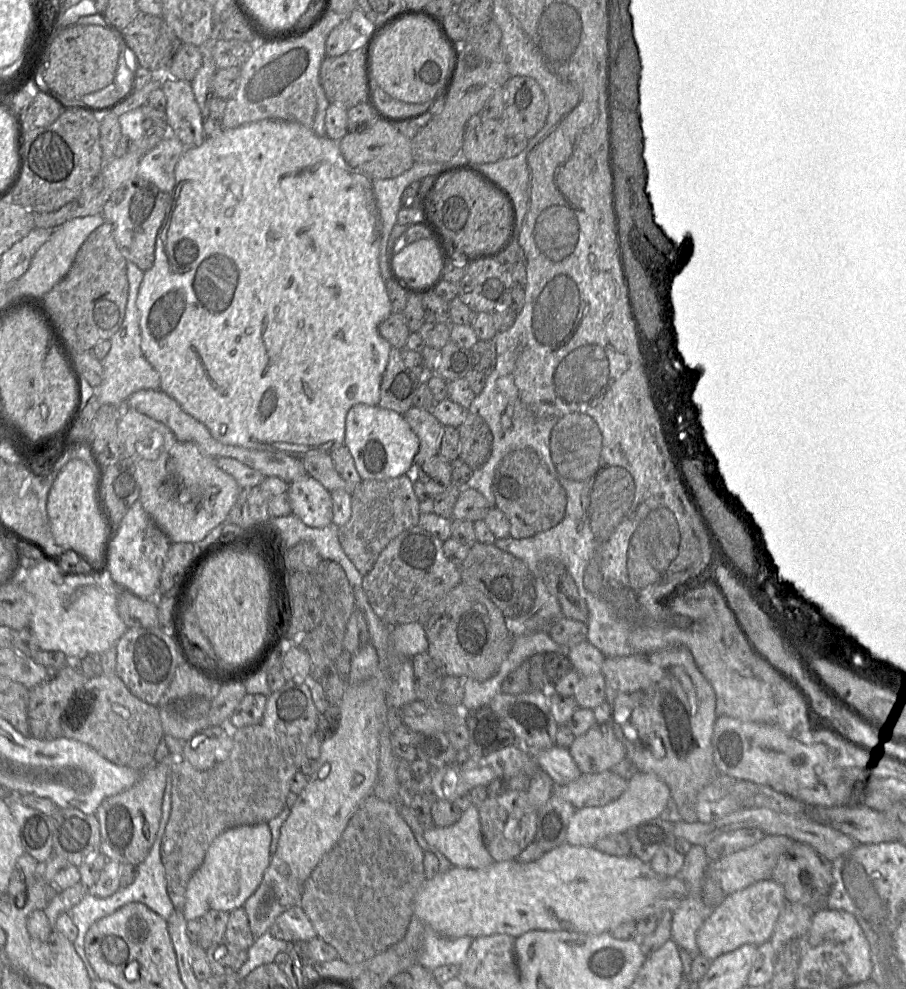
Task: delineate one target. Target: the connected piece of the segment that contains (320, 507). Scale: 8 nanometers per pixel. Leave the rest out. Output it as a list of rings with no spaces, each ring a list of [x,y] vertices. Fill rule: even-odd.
[[[305,474],[289,484],[292,513],[307,526],[323,528],[332,523],[330,493],[319,481]]]

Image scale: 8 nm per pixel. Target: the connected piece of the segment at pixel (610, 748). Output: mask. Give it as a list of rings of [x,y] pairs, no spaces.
[[[611,721],[596,723],[585,734],[576,737],[568,750],[583,774],[608,771],[626,757],[626,748],[616,737]]]

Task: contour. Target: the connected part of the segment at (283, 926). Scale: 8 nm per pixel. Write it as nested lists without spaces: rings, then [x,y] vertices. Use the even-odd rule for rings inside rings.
[[[294,906],[281,913],[272,926],[269,932],[277,939],[291,942],[291,941],[306,941],[317,937],[317,933],[301,908],[301,906]]]

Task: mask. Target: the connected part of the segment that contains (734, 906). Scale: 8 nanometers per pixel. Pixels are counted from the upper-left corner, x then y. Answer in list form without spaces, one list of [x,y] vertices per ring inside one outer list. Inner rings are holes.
[[[772,879],[755,882],[734,893],[714,908],[697,931],[696,943],[699,954],[713,961],[744,944],[760,946],[769,941],[776,922],[787,904],[783,887]]]

